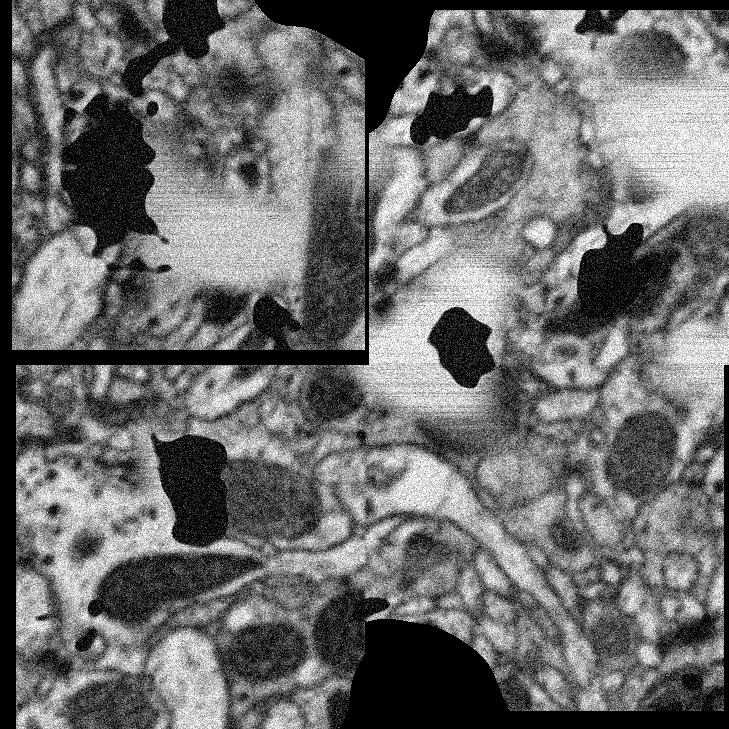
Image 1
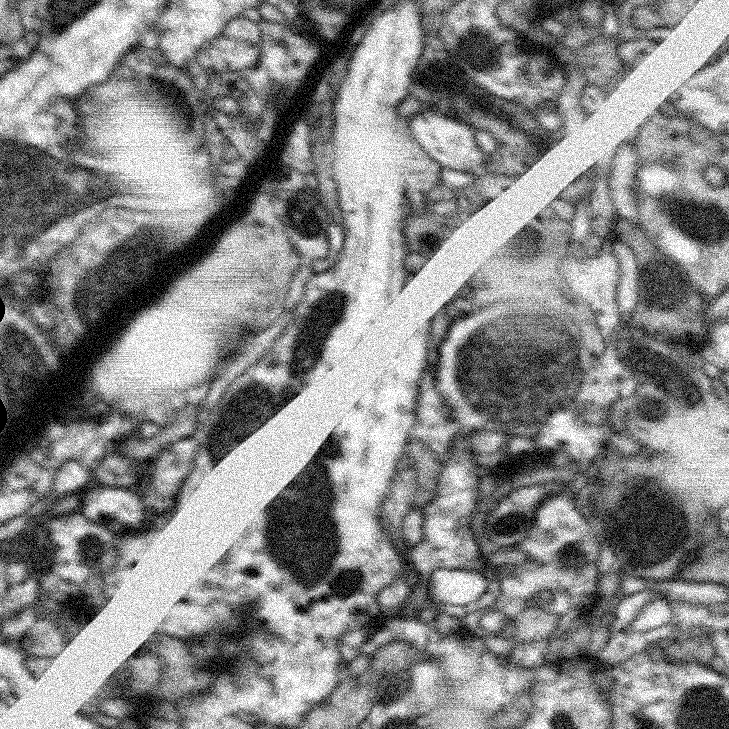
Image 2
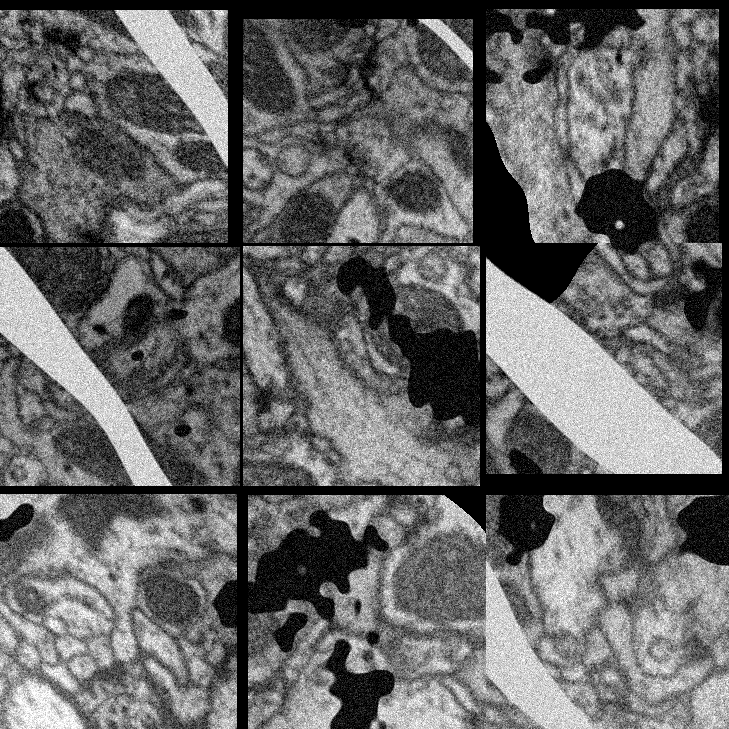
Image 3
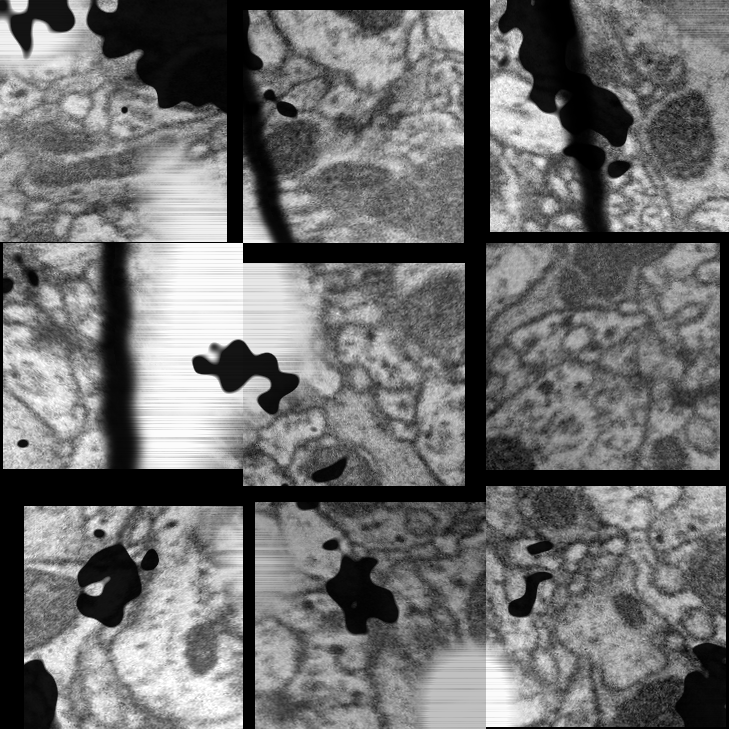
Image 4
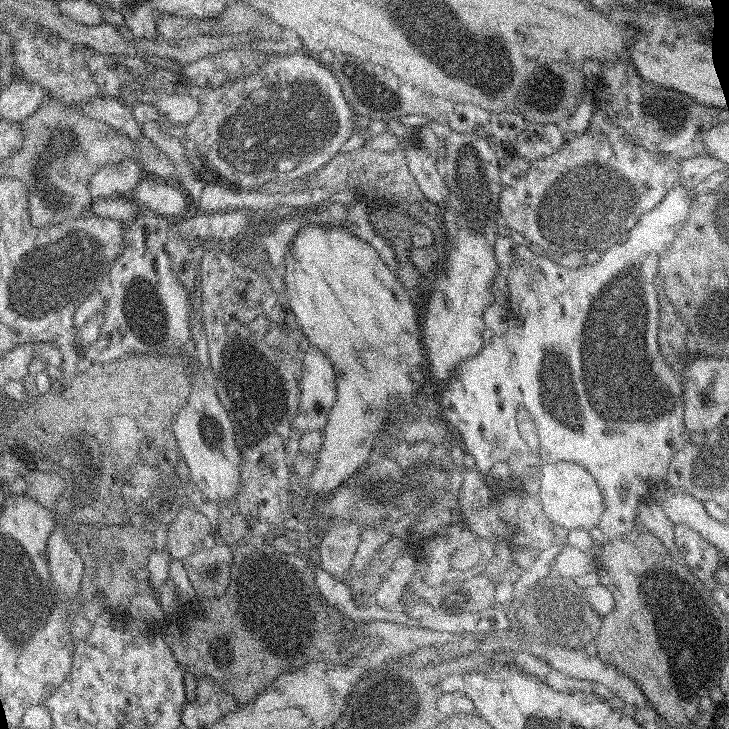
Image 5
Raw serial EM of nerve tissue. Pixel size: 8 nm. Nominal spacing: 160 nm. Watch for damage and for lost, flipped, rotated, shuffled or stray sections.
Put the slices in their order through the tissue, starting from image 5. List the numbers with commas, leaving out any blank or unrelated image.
5, 1, 4, 2, 3

